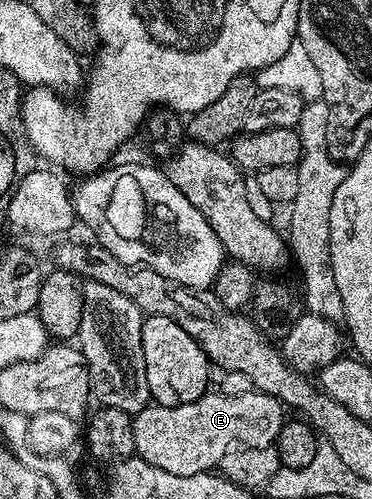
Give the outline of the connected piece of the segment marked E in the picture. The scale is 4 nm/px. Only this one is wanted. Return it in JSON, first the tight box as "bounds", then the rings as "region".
{"bounds":[133,390,285,476],"region":[[[255,390],[244,395],[227,395],[220,392],[202,394],[197,400],[180,406],[148,404],[133,418],[135,454],[144,458],[153,468],[173,472],[173,476],[197,476],[214,471],[225,452],[238,448],[265,448],[274,446],[285,421],[285,407],[278,398]]]}

